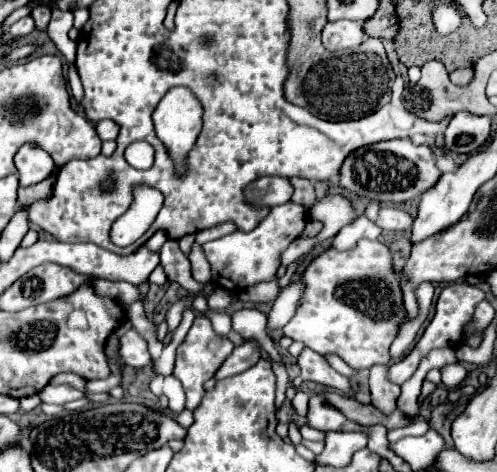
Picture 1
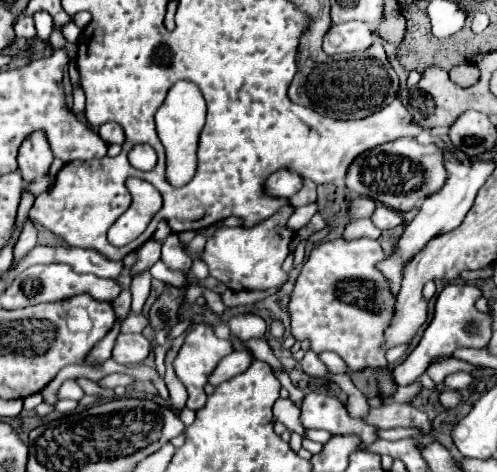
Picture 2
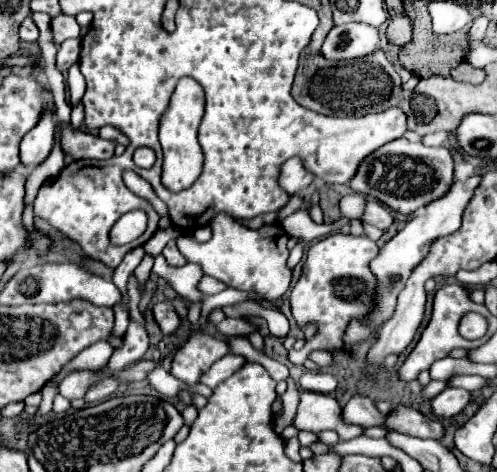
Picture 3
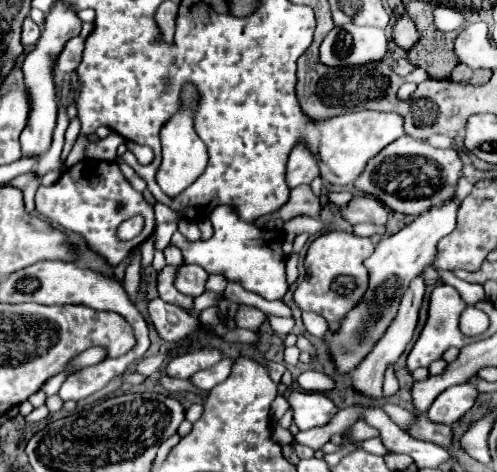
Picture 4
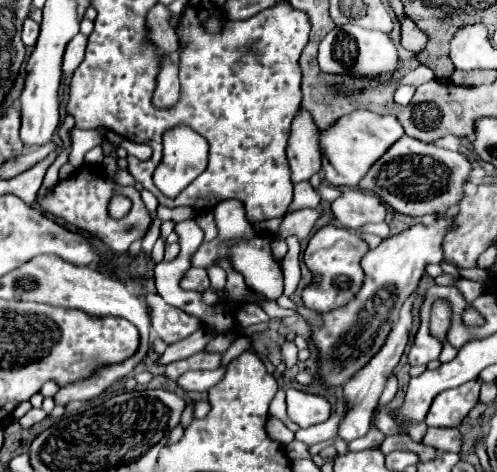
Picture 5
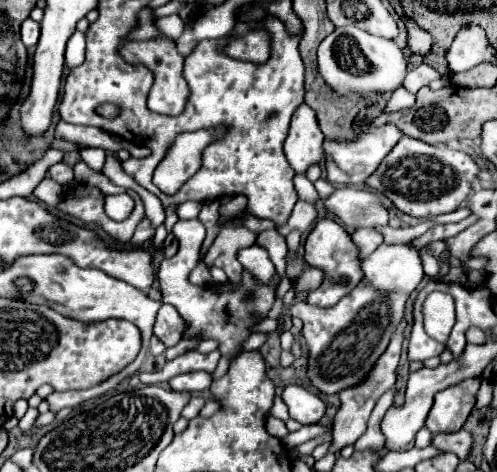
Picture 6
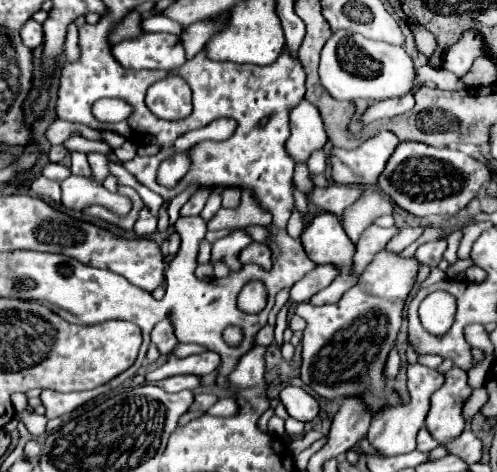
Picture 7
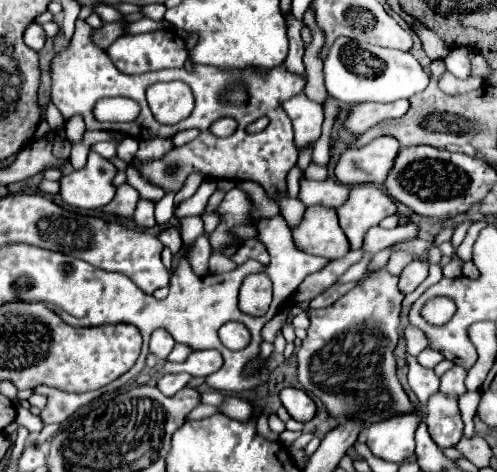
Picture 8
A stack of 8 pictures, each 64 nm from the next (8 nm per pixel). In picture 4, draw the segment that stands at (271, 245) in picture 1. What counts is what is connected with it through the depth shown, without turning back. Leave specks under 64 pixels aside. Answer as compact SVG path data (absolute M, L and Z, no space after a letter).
M222 204L212 210L214 236L210 240L188 242L180 232L172 234L172 244L178 246L184 254L186 264L198 264L208 274L224 274L228 280L238 280L246 290L264 296L266 300L280 300L286 290L286 256L282 252L282 232L258 228L240 220L236 210L228 204Z

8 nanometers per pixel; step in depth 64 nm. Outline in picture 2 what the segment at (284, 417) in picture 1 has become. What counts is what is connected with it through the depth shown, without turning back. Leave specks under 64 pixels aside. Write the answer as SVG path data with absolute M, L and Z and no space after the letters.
M279 397L273 406L274 420L282 422L287 429L304 438L304 427L297 417L300 409L289 398Z

